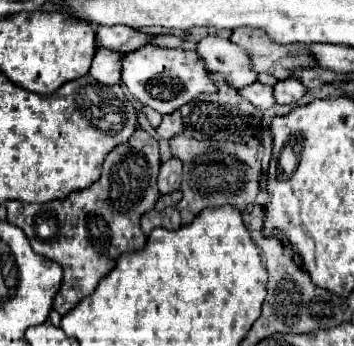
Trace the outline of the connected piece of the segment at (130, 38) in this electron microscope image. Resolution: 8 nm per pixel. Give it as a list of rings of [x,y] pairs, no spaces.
[[[98,26],[96,36],[104,48],[118,50],[124,54],[134,52],[136,48],[142,48],[144,44],[150,44],[156,38],[152,34],[144,34],[126,26]]]

